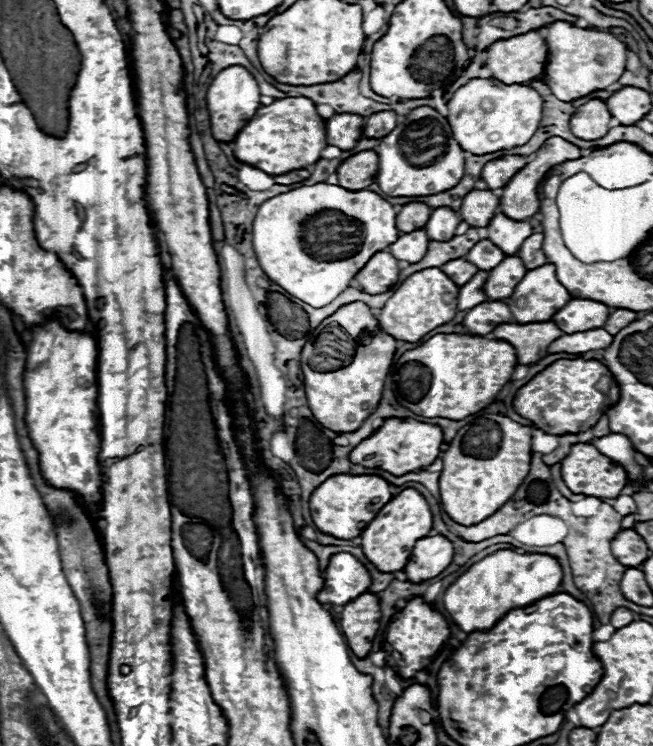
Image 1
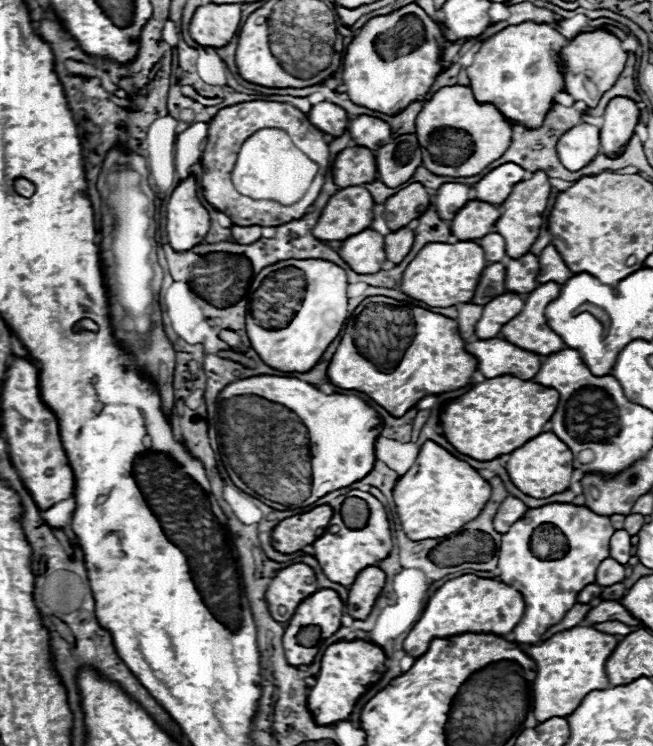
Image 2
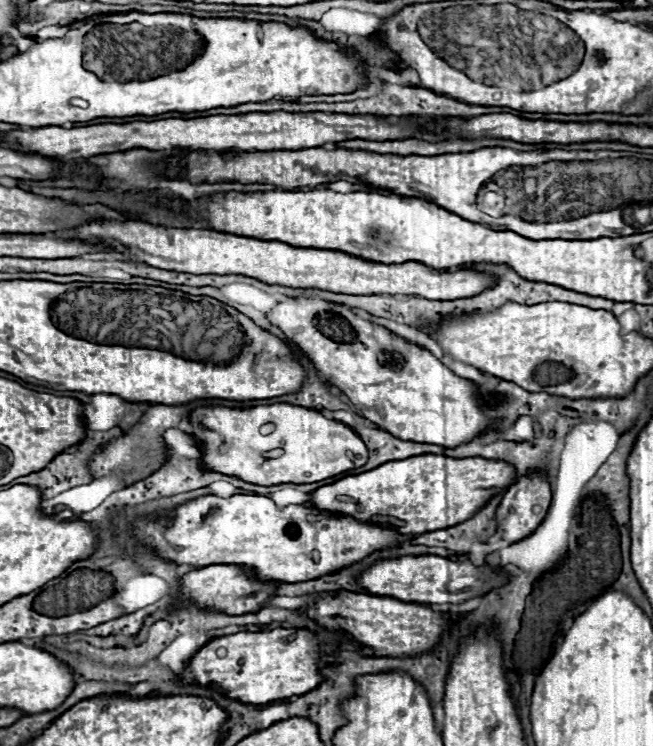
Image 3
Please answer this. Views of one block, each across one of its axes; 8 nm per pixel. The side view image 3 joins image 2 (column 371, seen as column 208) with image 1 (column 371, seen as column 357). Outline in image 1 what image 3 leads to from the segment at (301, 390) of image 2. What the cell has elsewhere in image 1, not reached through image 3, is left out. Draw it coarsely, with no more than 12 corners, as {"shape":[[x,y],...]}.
{"shape":[[386,418],[348,454],[402,476],[432,464],[442,428]]}

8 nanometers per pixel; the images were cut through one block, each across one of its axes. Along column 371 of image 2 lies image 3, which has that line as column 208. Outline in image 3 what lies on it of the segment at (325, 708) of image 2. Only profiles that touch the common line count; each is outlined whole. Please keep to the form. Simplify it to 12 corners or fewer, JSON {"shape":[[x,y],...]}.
{"shape":[[308,630],[238,632],[202,646],[180,684],[242,704],[314,690]]}

